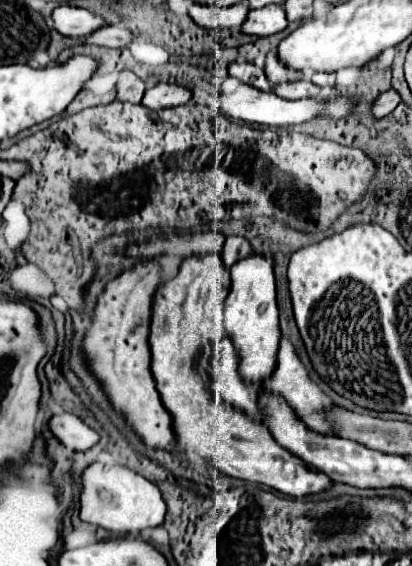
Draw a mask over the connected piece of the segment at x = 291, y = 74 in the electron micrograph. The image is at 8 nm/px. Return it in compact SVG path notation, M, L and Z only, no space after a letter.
M270 50L270 52L266 54L264 72L266 72L266 76L268 76L268 80L270 80L272 84L280 84L280 82L286 82L286 80L302 80L302 72L296 72L296 70L292 70L292 68L284 66L274 50Z

